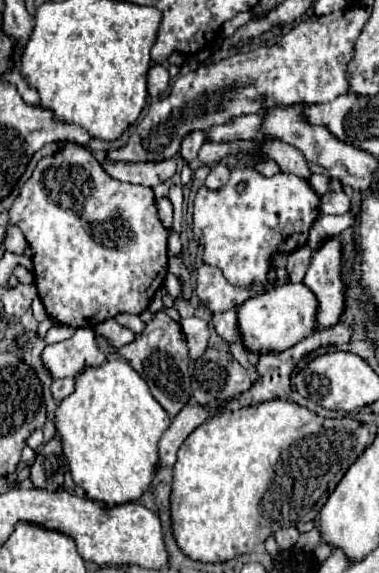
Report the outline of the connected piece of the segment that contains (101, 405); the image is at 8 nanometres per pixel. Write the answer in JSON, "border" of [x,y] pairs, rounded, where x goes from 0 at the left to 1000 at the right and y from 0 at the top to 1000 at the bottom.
{"border":[[[306,625],[269,639],[227,639],[201,656],[195,684],[148,712],[142,740],[201,848],[222,852],[232,869],[301,883],[364,873],[401,845],[417,771],[449,743],[449,726],[396,688],[369,653],[332,628]]]}

